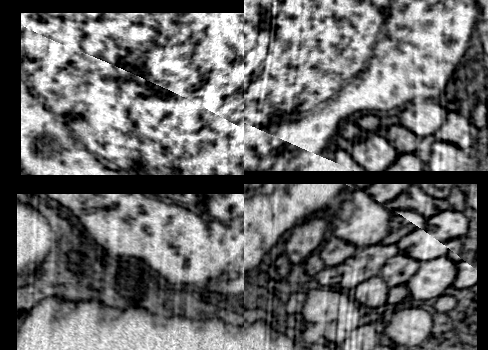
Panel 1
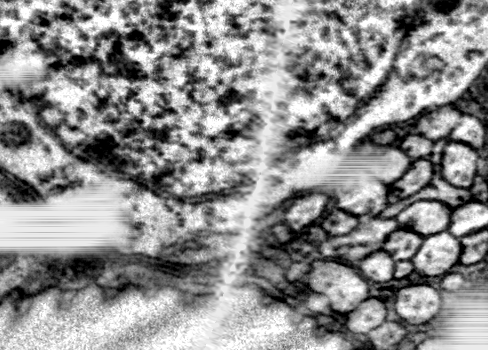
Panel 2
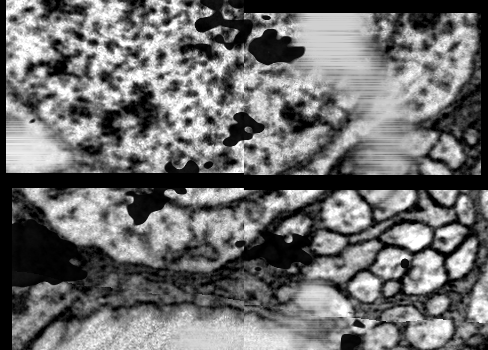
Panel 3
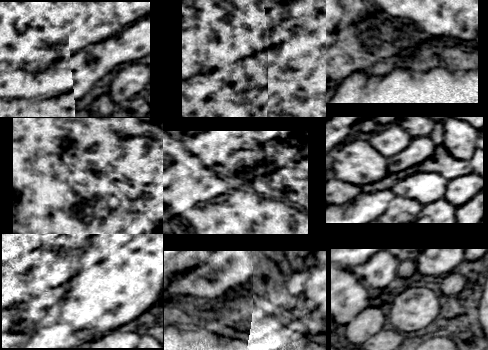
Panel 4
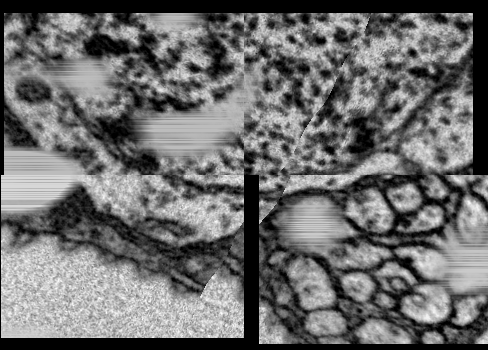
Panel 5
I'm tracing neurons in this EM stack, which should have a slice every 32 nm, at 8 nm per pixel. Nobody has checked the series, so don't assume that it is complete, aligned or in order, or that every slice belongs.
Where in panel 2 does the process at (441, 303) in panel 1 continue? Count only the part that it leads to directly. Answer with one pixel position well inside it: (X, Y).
(452, 283)

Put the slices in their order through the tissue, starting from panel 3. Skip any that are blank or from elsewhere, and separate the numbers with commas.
3, 4, 5, 2, 1

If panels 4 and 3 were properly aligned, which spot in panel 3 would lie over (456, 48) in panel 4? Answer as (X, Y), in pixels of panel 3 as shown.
(141, 275)

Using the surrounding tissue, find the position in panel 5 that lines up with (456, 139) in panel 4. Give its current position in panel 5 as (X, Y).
(468, 219)

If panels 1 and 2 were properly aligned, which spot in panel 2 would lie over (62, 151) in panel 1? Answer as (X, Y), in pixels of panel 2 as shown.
(31, 137)

